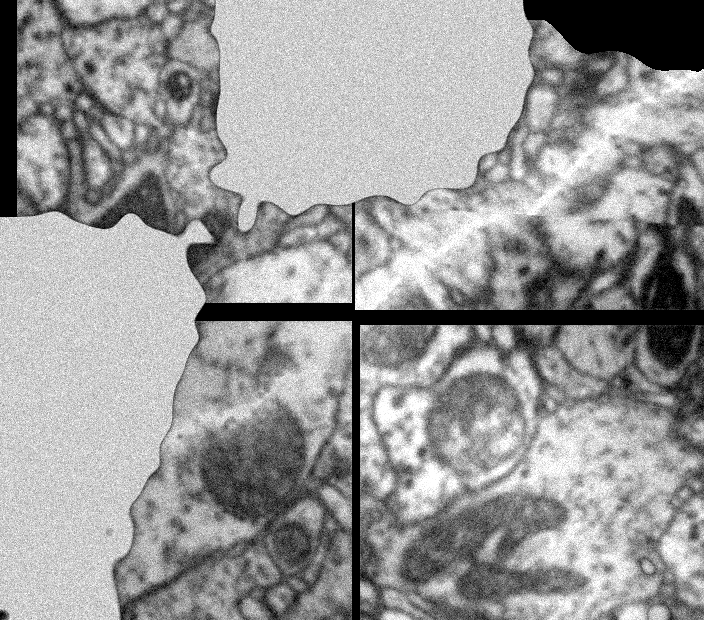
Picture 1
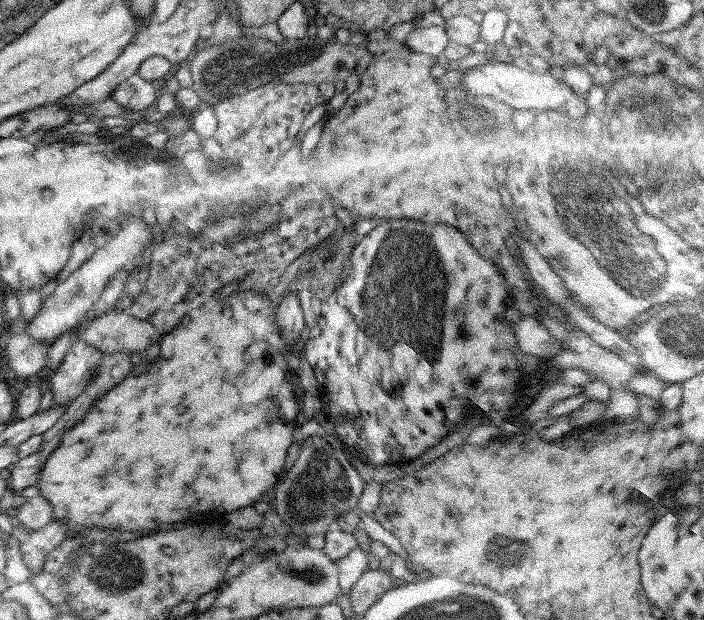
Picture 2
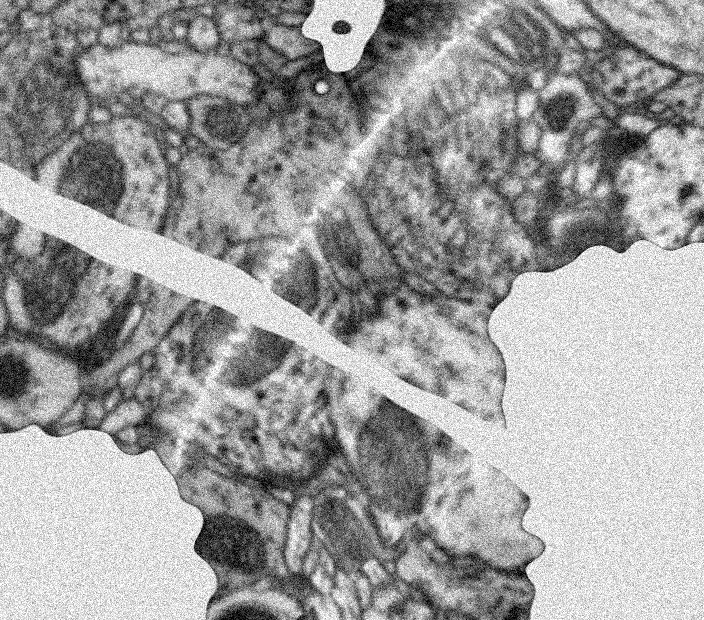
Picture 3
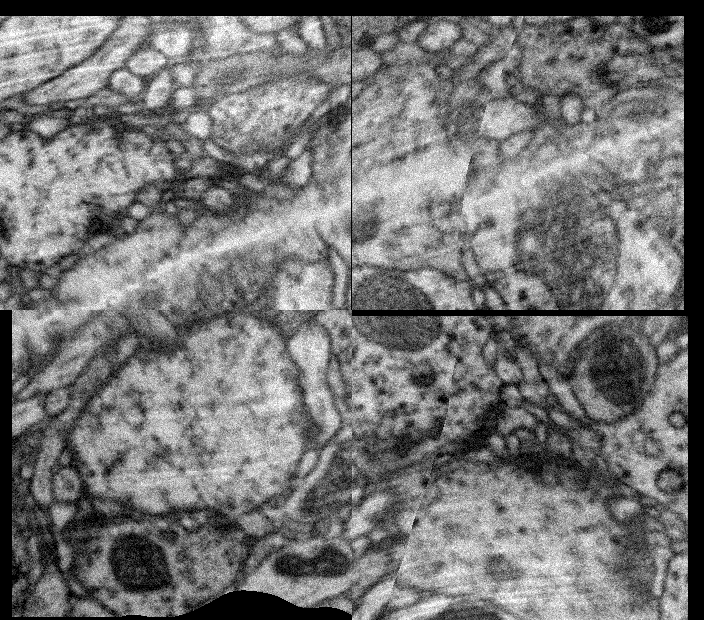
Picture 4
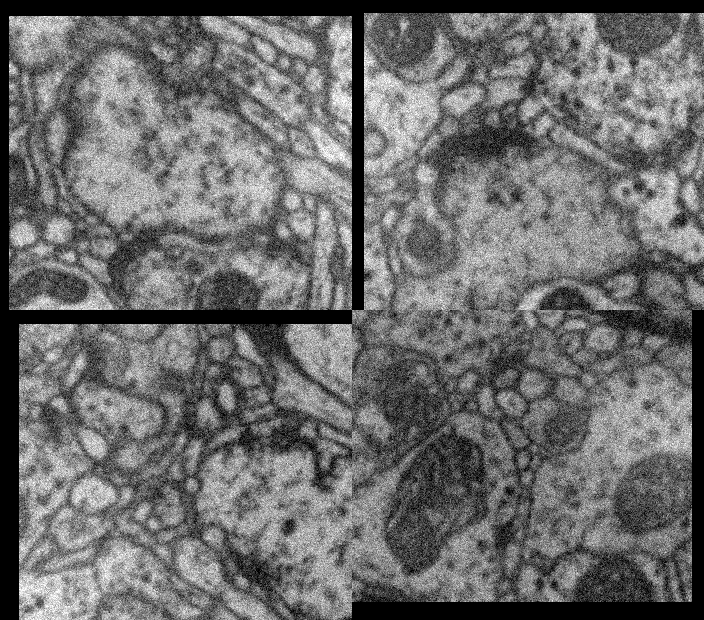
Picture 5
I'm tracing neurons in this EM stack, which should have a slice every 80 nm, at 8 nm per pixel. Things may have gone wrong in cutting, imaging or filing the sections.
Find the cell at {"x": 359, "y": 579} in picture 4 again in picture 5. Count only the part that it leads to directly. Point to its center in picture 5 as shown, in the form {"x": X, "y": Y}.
{"x": 666, "y": 290}

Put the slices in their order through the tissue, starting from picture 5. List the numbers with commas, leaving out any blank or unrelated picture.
5, 4, 2, 3, 1

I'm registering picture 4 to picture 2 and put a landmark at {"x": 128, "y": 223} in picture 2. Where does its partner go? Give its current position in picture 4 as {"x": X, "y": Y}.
{"x": 139, "y": 224}

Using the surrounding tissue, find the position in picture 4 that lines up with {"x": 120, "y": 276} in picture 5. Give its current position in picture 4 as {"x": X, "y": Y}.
{"x": 241, "y": 551}

